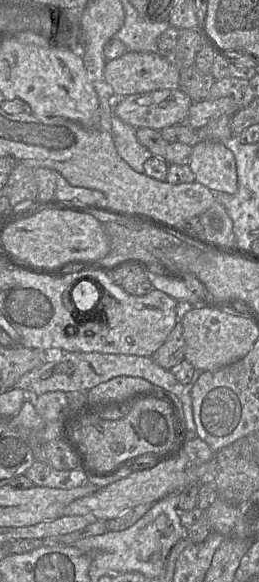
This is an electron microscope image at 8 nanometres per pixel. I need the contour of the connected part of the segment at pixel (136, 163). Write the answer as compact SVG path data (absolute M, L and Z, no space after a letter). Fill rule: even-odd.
M115 114L111 117L111 134L118 155L137 173L144 173L144 163L152 157L152 153L142 146L136 138L137 129L124 123Z

